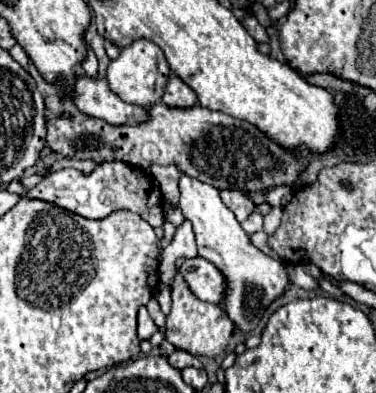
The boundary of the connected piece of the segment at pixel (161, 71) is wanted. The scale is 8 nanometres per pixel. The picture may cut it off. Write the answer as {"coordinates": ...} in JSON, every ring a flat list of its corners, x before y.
{"coordinates":[[134,39,128,47,120,49,120,55,110,61,106,79,110,89,126,103,136,103,136,105,154,105,160,101,166,81,170,75,170,67,166,63,164,53,160,51,158,45,146,39]]}

